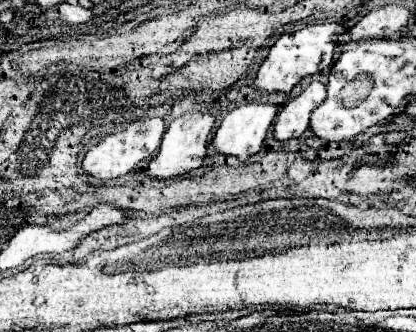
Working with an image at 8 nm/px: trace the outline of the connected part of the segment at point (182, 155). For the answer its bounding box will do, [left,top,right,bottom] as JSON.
[147,112,215,180]

